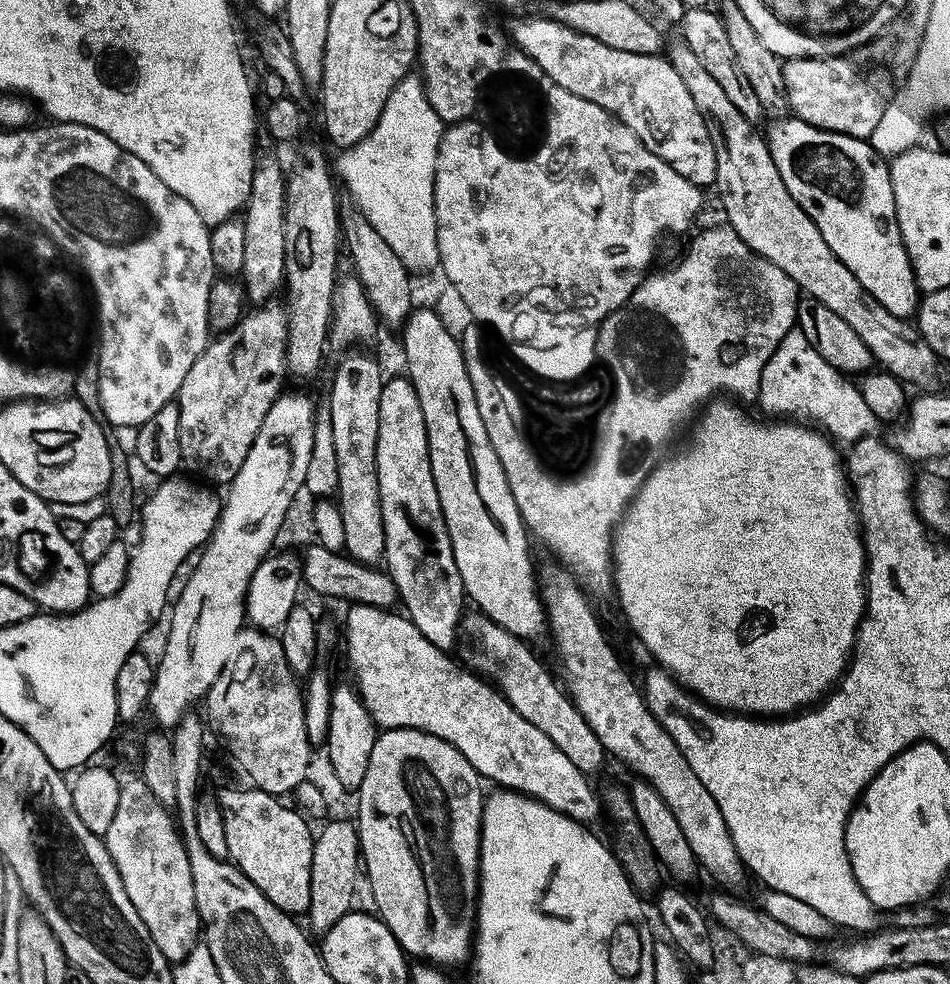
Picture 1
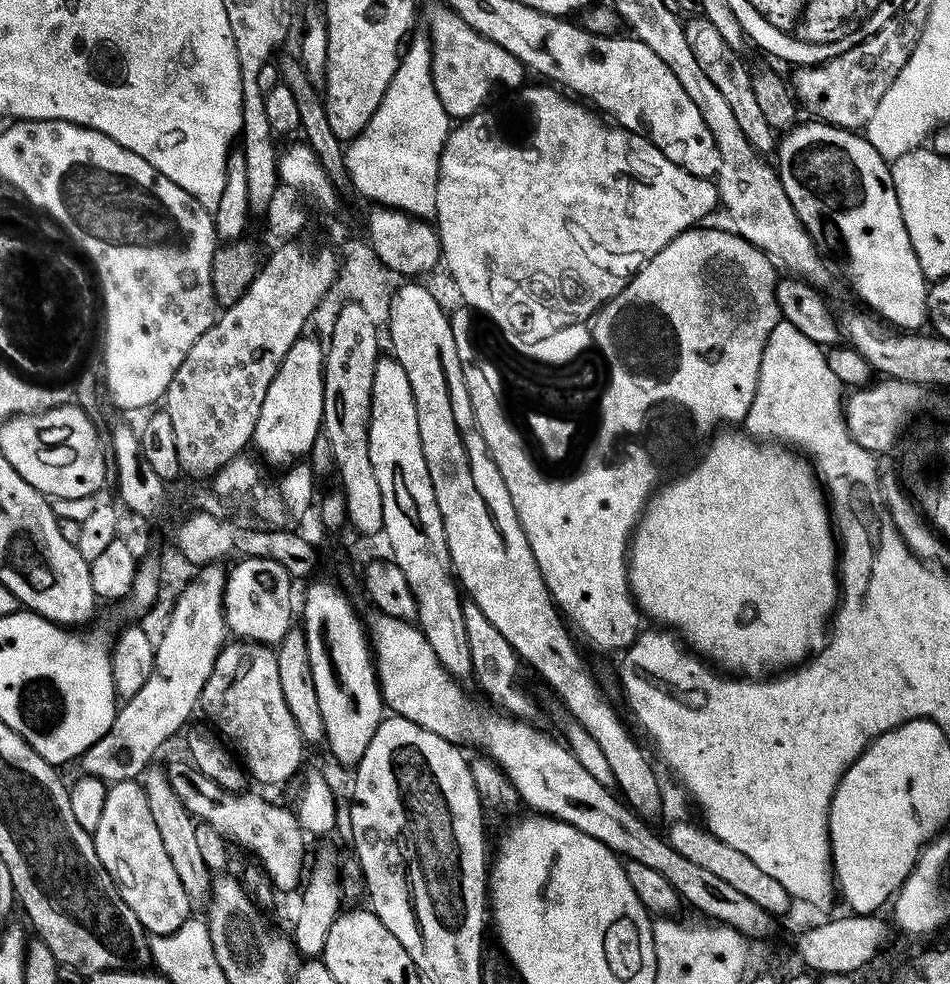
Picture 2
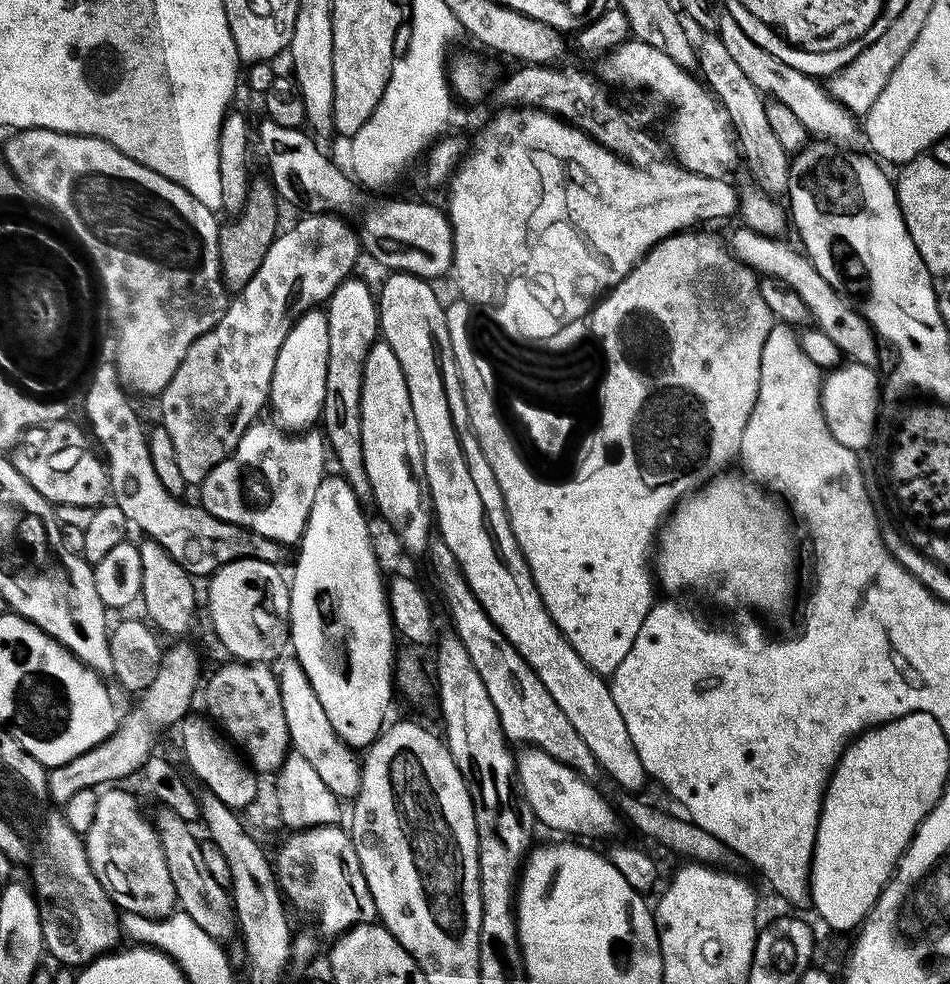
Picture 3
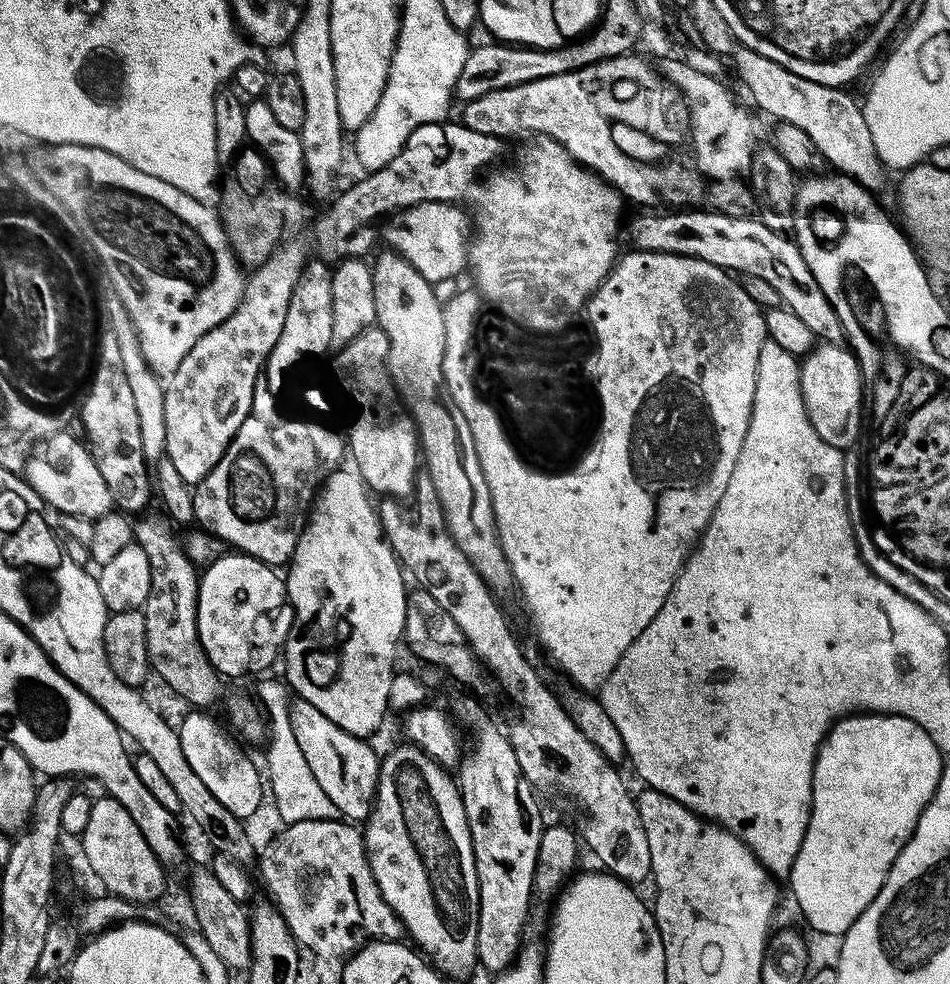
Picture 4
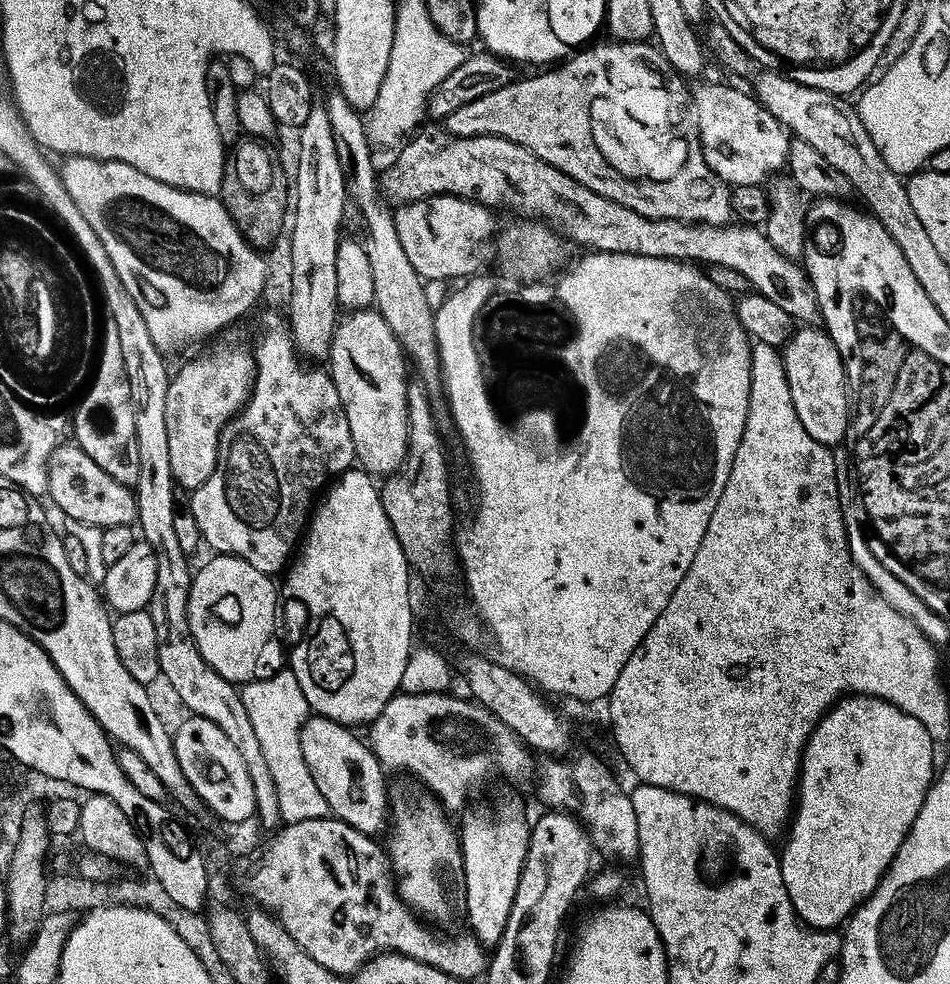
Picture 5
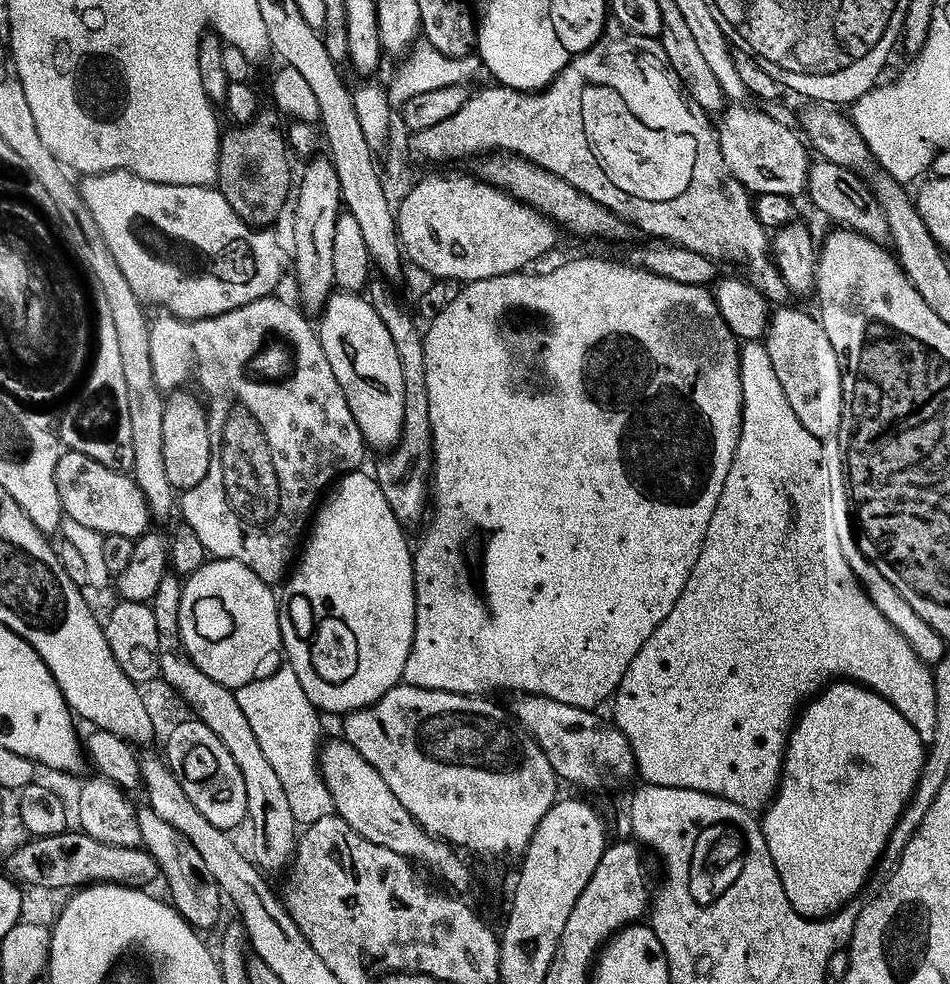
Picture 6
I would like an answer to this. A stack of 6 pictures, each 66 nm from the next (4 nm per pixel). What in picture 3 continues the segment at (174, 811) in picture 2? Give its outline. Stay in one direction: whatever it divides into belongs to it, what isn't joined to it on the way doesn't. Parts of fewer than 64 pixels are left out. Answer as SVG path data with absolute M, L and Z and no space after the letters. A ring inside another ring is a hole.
M160 806L157 809L154 827L160 839L162 854L166 858L166 870L170 870L170 882L174 882L179 911L194 918L194 922L198 922L198 926L202 926L202 930L206 930L210 938L228 942L228 939L232 935L235 937L238 932L236 910L229 889L219 884L210 875L210 870L206 870L206 862L202 862L201 841L196 840L195 834L192 833L193 825L168 807Z

